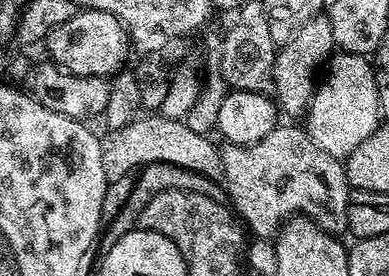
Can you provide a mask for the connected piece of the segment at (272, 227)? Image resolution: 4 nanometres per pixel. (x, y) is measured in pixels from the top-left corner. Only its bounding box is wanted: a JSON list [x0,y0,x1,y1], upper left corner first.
[221,125,352,240]

